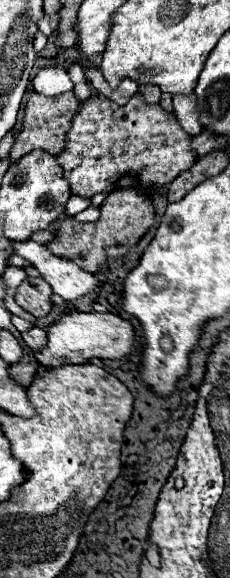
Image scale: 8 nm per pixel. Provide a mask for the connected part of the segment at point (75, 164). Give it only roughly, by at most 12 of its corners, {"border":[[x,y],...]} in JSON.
{"border":[[142,94],[82,104],[56,160],[82,198],[150,194],[192,136]]}

